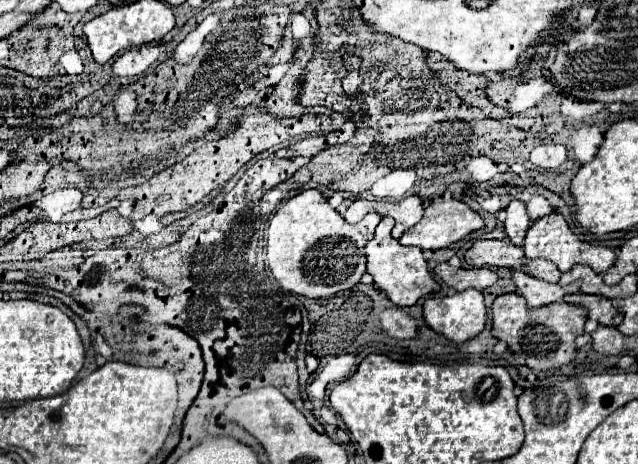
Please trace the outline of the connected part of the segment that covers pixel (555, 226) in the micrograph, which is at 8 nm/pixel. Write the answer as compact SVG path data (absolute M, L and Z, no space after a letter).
M554 212L550 216L544 216L540 220L534 222L534 226L528 230L526 240L524 240L524 252L528 258L546 258L552 260L560 272L568 272L574 264L586 264L590 266L596 274L604 274L616 260L616 254L606 248L606 246L594 246L588 242L580 242L568 228L566 220L562 218L562 214Z

